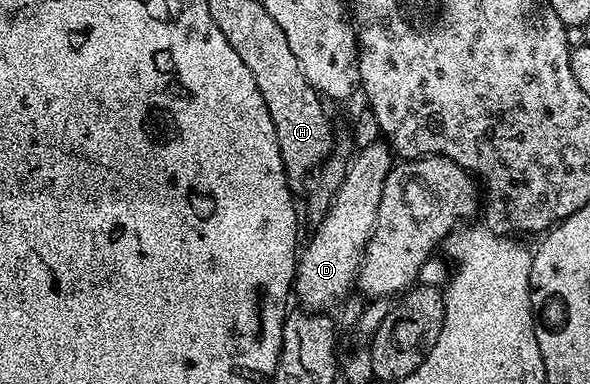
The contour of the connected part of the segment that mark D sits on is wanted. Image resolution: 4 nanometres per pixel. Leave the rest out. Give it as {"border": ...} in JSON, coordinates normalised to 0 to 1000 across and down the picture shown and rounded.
{"border":[[[641,365],[622,385],[605,391],[586,430],[581,479],[568,500],[564,526],[549,573],[536,581],[531,622],[515,633],[503,674],[500,776],[512,799],[531,813],[551,813],[585,763],[600,753],[619,638],[632,609],[642,552],[642,521],[649,521],[649,490],[656,458],[668,451],[669,404],[658,370]]]}

